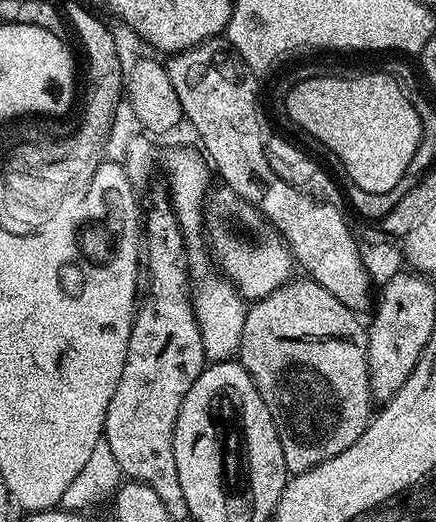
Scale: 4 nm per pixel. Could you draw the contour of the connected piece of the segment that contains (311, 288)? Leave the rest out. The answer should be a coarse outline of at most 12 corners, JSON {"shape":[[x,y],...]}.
{"shape":[[309,278],[247,307],[237,359],[286,471],[372,419],[367,329]]}

